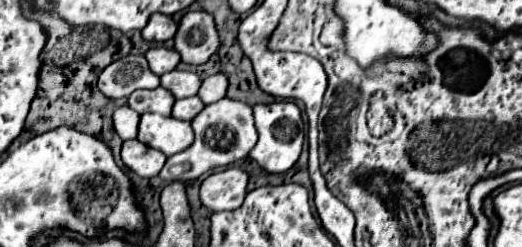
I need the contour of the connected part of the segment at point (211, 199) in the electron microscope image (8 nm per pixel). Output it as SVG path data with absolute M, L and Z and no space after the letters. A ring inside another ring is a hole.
M226 168L210 174L200 186L200 200L214 212L236 210L246 196L248 174L240 168Z

